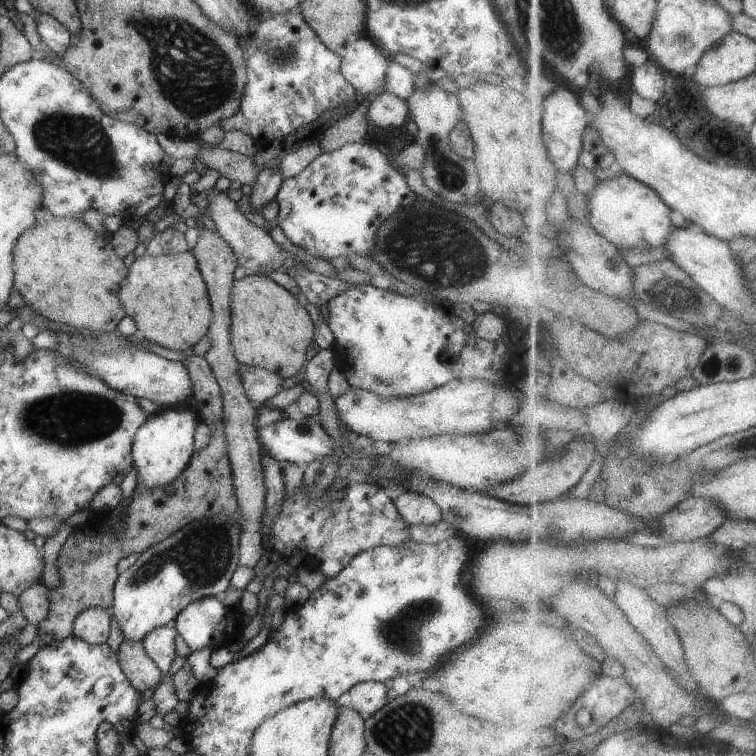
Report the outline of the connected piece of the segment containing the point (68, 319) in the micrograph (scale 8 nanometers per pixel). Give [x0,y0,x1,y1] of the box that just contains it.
[13,206,127,332]

